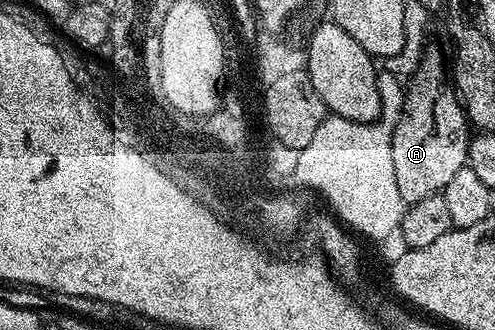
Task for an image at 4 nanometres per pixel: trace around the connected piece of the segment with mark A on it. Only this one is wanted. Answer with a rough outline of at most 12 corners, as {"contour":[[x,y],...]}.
{"contour":[[424,49],[391,134],[403,203],[467,166],[467,113]]}

